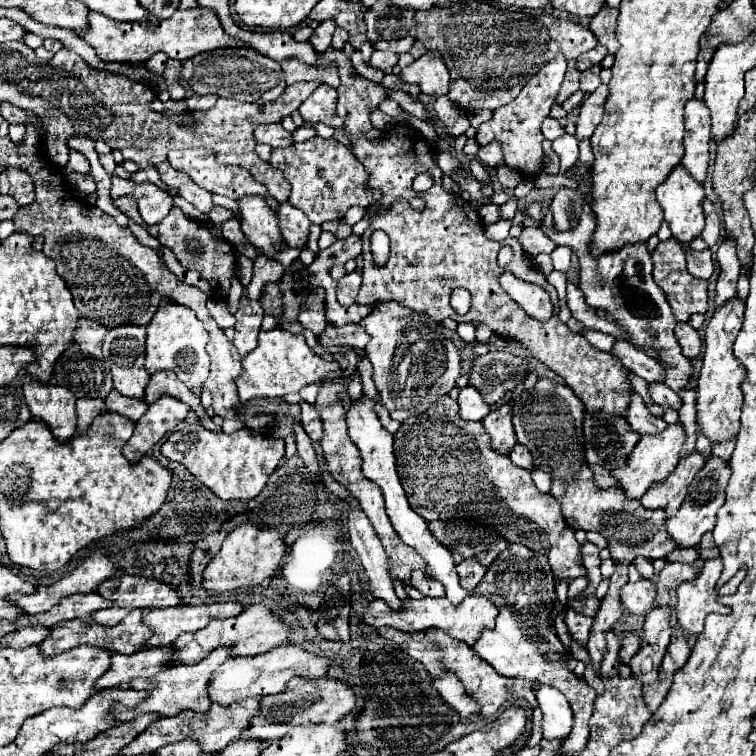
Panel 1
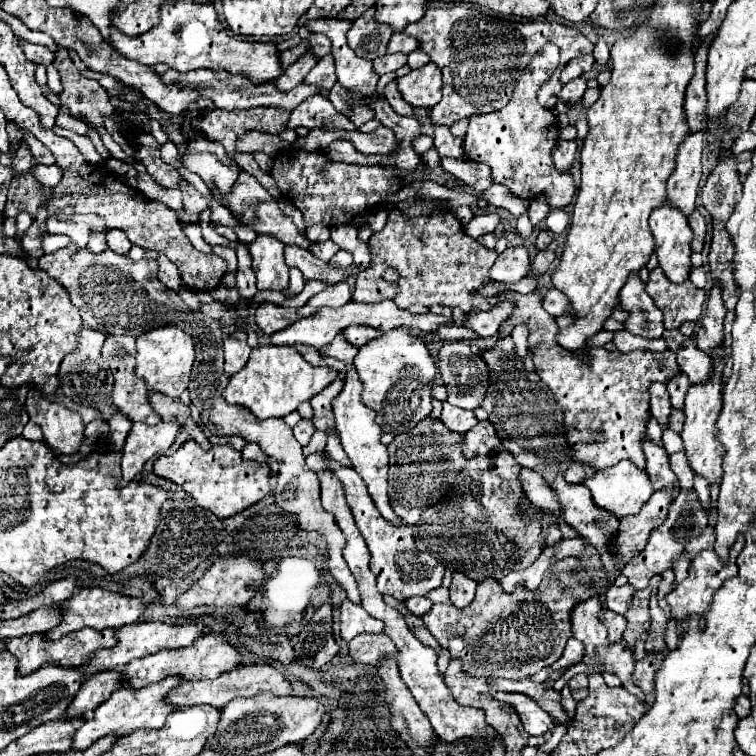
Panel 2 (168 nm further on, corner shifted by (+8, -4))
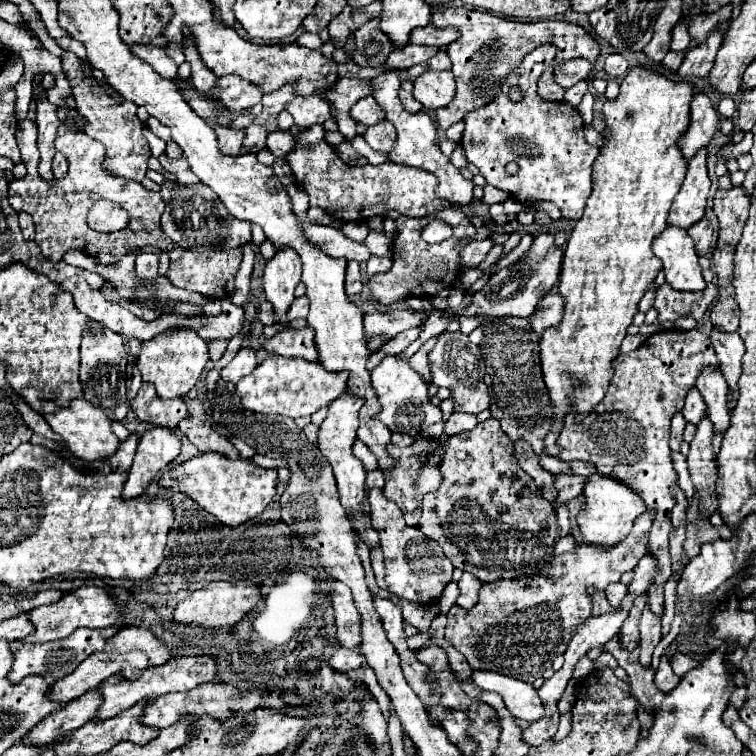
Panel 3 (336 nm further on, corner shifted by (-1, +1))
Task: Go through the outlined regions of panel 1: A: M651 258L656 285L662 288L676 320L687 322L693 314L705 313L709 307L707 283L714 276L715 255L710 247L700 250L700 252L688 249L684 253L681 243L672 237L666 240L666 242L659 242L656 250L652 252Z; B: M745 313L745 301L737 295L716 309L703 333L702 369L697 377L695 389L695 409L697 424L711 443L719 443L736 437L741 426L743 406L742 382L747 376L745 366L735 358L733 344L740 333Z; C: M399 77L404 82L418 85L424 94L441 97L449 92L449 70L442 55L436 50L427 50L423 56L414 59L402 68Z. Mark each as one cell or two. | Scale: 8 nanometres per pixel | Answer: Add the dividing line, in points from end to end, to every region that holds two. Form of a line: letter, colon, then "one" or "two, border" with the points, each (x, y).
A: two, border (685, 253), (687, 271), (707, 281)
B: one
C: one

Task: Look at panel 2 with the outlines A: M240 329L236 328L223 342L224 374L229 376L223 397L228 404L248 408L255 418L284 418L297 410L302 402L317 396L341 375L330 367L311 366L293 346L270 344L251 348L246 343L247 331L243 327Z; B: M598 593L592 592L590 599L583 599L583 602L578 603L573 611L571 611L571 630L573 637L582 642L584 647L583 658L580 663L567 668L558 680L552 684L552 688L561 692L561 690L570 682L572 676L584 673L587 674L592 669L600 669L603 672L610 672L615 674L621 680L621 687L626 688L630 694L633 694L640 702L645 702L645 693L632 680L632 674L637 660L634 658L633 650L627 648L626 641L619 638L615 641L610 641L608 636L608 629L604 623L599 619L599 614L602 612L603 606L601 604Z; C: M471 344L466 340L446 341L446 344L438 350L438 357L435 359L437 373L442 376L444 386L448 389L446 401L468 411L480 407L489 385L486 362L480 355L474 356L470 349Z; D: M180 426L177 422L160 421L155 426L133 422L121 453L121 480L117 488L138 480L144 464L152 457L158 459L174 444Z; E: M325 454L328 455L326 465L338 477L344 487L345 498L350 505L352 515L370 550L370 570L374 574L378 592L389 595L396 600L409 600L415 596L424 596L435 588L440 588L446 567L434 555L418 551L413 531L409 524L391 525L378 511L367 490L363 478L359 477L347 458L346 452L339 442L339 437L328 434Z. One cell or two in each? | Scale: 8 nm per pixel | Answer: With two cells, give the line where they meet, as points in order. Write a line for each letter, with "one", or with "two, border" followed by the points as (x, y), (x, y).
A: two, border (252, 348), (243, 366), (229, 377)
B: one
C: one
D: one
E: two, border (328, 456), (334, 458), (340, 464), (352, 468)

